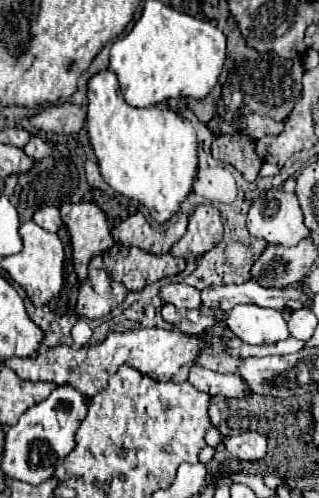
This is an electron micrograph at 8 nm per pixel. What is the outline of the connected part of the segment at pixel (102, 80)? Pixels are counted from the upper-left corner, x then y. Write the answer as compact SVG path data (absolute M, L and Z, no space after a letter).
M106 69L88 81L86 131L104 181L148 207L156 223L166 223L192 191L198 167L196 131L188 119L156 107L136 109L122 99L116 75Z

